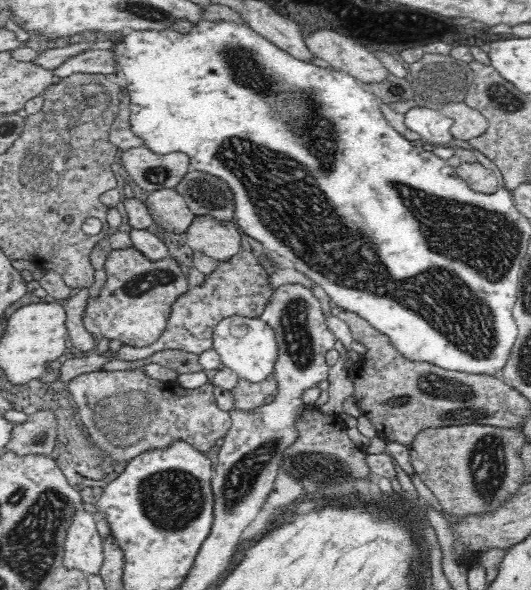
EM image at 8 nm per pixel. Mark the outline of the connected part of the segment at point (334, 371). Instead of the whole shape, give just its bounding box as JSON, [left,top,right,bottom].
[319,341,354,416]

